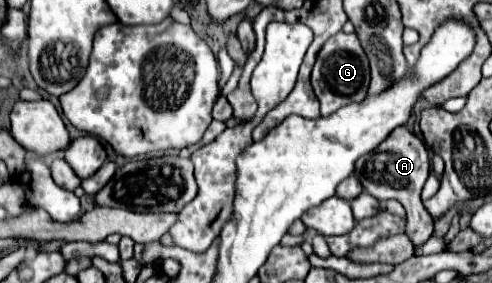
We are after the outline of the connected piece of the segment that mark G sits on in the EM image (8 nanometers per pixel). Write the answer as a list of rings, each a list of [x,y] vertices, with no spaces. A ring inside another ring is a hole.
[[[338,33],[334,37],[330,37],[324,47],[320,49],[318,57],[316,57],[316,65],[312,69],[312,87],[316,97],[320,99],[320,111],[322,117],[332,115],[334,111],[338,111],[344,105],[350,103],[360,103],[366,97],[368,91],[368,83],[370,83],[370,67],[368,67],[368,57],[358,41],[358,35],[352,33]]]

